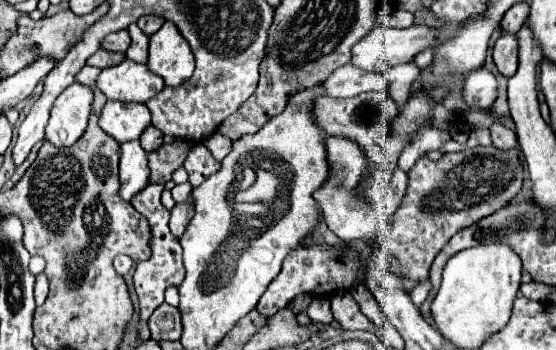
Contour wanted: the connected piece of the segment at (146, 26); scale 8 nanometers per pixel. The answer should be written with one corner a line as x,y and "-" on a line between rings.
143,16
143,18
139,18
137,20
137,26
147,34
147,36
151,36
151,34
155,34
161,26
163,26
163,18
159,18
159,16

